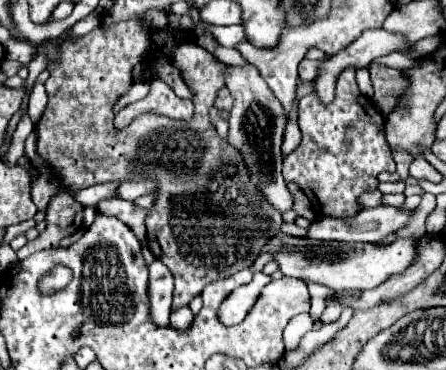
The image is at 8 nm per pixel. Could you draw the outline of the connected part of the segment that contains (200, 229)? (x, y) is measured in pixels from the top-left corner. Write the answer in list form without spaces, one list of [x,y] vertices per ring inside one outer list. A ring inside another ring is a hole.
[[[127,21],[127,23],[113,23],[107,31],[101,27],[95,27],[91,33],[73,37],[71,31],[65,33],[65,39],[61,41],[47,41],[39,44],[47,54],[50,77],[47,79],[47,107],[43,111],[43,117],[39,119],[35,131],[37,131],[37,153],[49,163],[51,173],[61,183],[61,189],[46,208],[45,231],[39,233],[37,239],[29,241],[25,247],[17,251],[19,259],[25,259],[33,255],[35,251],[51,251],[59,247],[59,241],[63,237],[73,235],[83,225],[83,205],[75,201],[73,193],[81,187],[89,187],[95,183],[109,183],[109,181],[145,181],[147,171],[157,171],[159,179],[159,197],[153,205],[149,217],[147,217],[147,241],[153,255],[163,261],[173,277],[175,277],[175,293],[173,293],[173,311],[175,307],[185,307],[191,303],[193,297],[197,297],[205,285],[211,281],[229,277],[245,267],[251,267],[255,257],[261,253],[265,241],[273,237],[281,227],[281,213],[275,211],[263,195],[253,189],[249,183],[249,173],[243,165],[241,155],[225,141],[221,141],[215,133],[215,129],[209,123],[209,109],[215,103],[215,89],[221,89],[225,85],[225,71],[227,65],[219,63],[209,55],[205,49],[197,45],[181,45],[181,75],[185,83],[193,89],[195,97],[195,115],[189,123],[173,121],[163,115],[143,113],[139,115],[131,127],[125,127],[123,131],[117,131],[113,127],[113,103],[129,89],[133,83],[131,69],[135,63],[143,61],[143,57],[149,51],[149,31],[147,25],[141,21]],[[183,57],[205,57],[205,69],[199,63],[199,73],[195,75],[193,61],[185,61]]]

